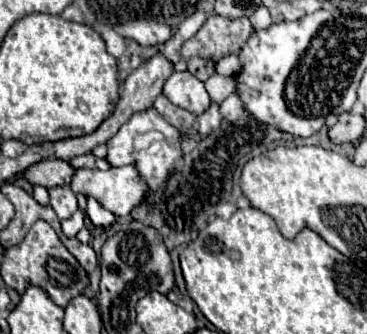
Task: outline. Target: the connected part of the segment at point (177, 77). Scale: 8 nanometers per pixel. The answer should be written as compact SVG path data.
M174 72L164 84L164 94L170 102L190 110L192 114L202 114L210 106L210 96L204 84L188 72Z

